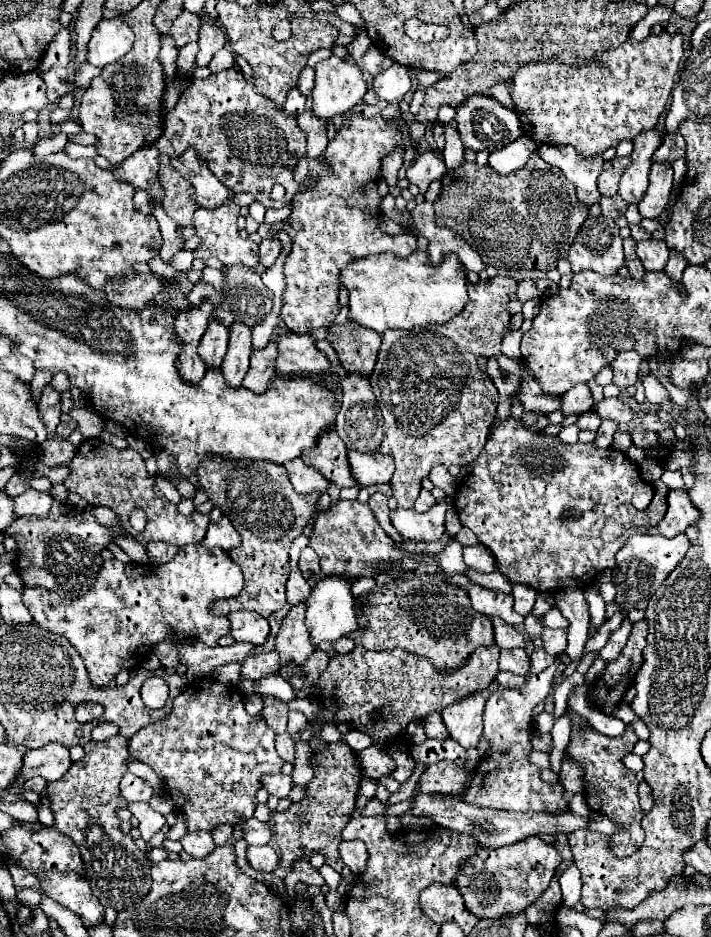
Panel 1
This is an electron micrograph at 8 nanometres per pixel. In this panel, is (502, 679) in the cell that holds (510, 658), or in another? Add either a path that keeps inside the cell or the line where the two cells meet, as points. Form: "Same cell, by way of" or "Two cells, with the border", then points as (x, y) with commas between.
Two cells, with the border (500, 670), (508, 671), (517, 675), (528, 676)

